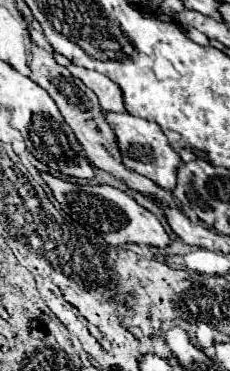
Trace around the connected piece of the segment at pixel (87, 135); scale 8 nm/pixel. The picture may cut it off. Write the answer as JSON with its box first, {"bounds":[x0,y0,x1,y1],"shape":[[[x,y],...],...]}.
{"bounds":[30,43,178,207],"shape":[[[32,43],[32,63],[30,63],[30,71],[32,71],[34,81],[36,81],[40,87],[44,87],[44,89],[48,91],[48,95],[56,101],[56,105],[58,105],[58,109],[60,109],[64,121],[70,125],[70,129],[74,131],[76,139],[80,141],[80,145],[84,147],[86,155],[92,159],[92,163],[94,163],[96,167],[100,167],[100,169],[112,173],[114,177],[122,179],[128,187],[132,187],[134,191],[142,193],[144,197],[158,197],[158,199],[162,201],[162,205],[174,205],[174,207],[178,205],[176,199],[174,199],[168,191],[156,187],[156,183],[152,183],[150,179],[146,179],[146,177],[142,177],[142,175],[136,175],[134,171],[128,171],[128,169],[120,163],[120,151],[118,151],[118,147],[116,147],[114,131],[108,127],[108,123],[106,123],[106,119],[104,119],[104,115],[102,115],[98,97],[94,95],[94,91],[90,91],[80,79],[72,77],[66,67],[62,67],[62,65],[56,63],[56,59],[54,59],[52,53],[44,51],[44,49],[38,47],[36,43]]]}

